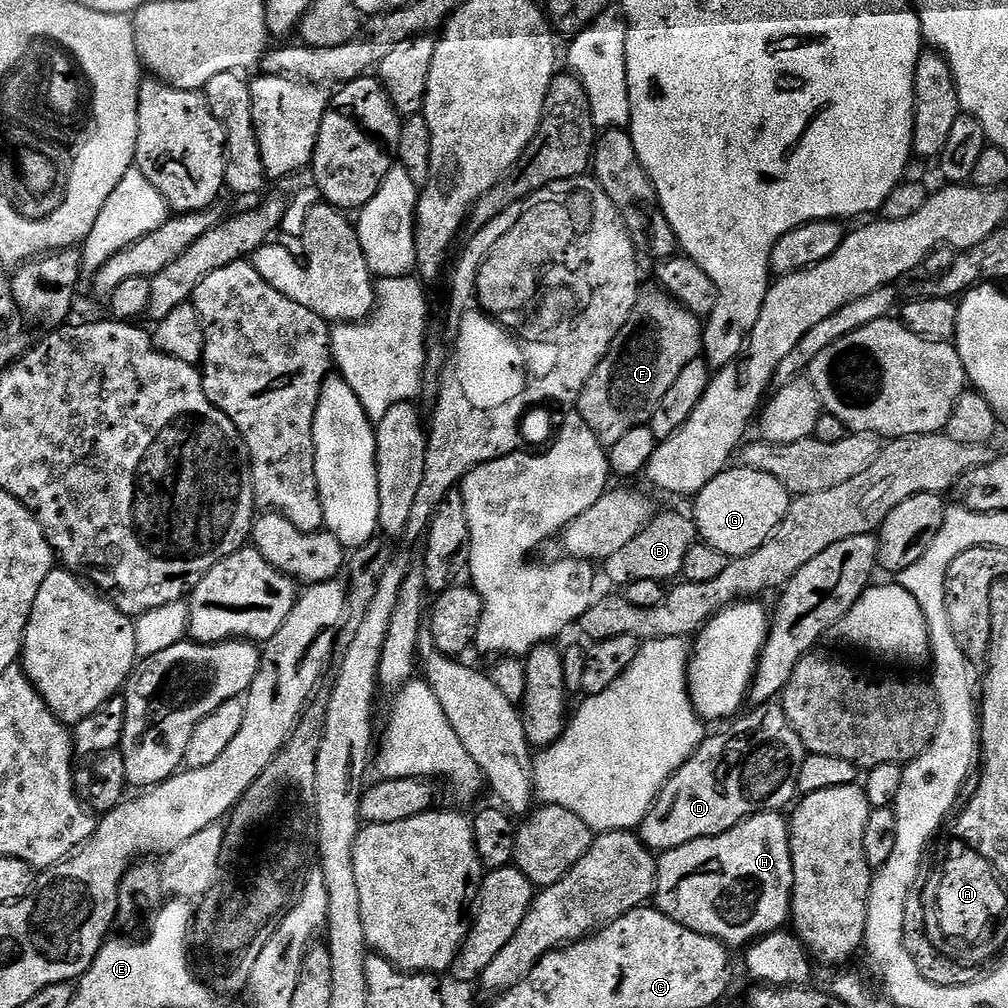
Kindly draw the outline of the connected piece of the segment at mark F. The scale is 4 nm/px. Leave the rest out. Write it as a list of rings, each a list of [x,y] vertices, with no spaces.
[[[659,294],[660,296],[641,295],[636,301],[634,310],[622,326],[620,333],[614,338],[610,350],[598,362],[594,374],[586,381],[578,399],[578,411],[590,426],[590,430],[596,435],[600,444],[610,446],[618,442],[618,438],[634,430],[643,428],[651,421],[654,410],[658,410],[658,402],[662,402],[666,390],[674,386],[674,381],[690,362],[694,362],[702,352],[702,320],[701,317],[693,315],[687,308],[677,304],[671,296]]]

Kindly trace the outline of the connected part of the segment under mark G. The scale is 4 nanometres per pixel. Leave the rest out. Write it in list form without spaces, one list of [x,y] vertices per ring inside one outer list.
[[[729,467],[718,473],[694,497],[694,523],[699,539],[729,558],[750,554],[762,547],[774,534],[774,530],[786,518],[792,501],[793,497],[786,486],[778,482],[778,478],[753,468]]]

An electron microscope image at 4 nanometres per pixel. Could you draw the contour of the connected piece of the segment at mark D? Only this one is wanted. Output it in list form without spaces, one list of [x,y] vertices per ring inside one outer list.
[[[776,702],[762,704],[752,710],[749,716],[743,716],[735,721],[737,724],[729,732],[721,736],[709,735],[704,739],[696,753],[664,783],[664,789],[650,806],[638,829],[640,841],[653,854],[663,854],[678,846],[686,846],[686,842],[694,842],[698,838],[726,834],[726,830],[738,826],[746,818],[763,812],[780,812],[797,799],[798,774],[806,753],[802,738],[798,738],[790,726],[783,707]]]

